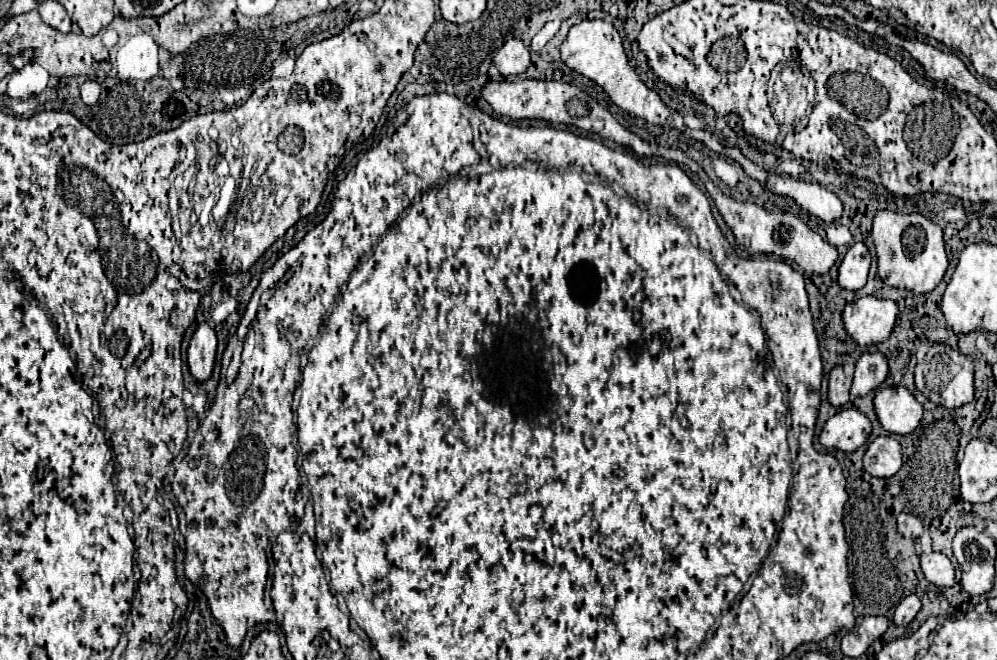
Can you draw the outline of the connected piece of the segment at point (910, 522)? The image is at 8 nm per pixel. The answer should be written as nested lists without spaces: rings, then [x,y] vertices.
[[[901,514],[897,518],[897,530],[905,538],[919,538],[925,528],[923,528],[923,522],[919,518],[915,518],[913,514]]]

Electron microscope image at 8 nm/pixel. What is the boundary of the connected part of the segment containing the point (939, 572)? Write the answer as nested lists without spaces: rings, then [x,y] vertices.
[[[939,552],[923,554],[921,568],[925,572],[925,578],[939,588],[947,588],[955,584],[955,570],[951,560],[945,554],[939,554]]]

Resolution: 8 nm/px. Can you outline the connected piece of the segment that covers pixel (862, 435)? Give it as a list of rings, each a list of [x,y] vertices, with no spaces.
[[[843,408],[831,416],[821,430],[821,444],[843,452],[855,452],[871,434],[871,420],[857,408]]]

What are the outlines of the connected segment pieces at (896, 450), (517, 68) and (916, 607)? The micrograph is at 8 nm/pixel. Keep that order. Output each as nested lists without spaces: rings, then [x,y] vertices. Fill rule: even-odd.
[[[893,436],[875,438],[863,456],[863,468],[875,478],[891,478],[901,464],[901,446]]]
[[[513,38],[495,52],[493,64],[499,68],[503,76],[523,74],[531,66],[531,50],[523,44],[523,40]]]
[[[911,594],[911,596],[903,598],[901,604],[897,606],[893,622],[895,622],[897,626],[907,626],[907,624],[917,616],[919,610],[921,610],[921,600],[919,600],[915,594]]]

